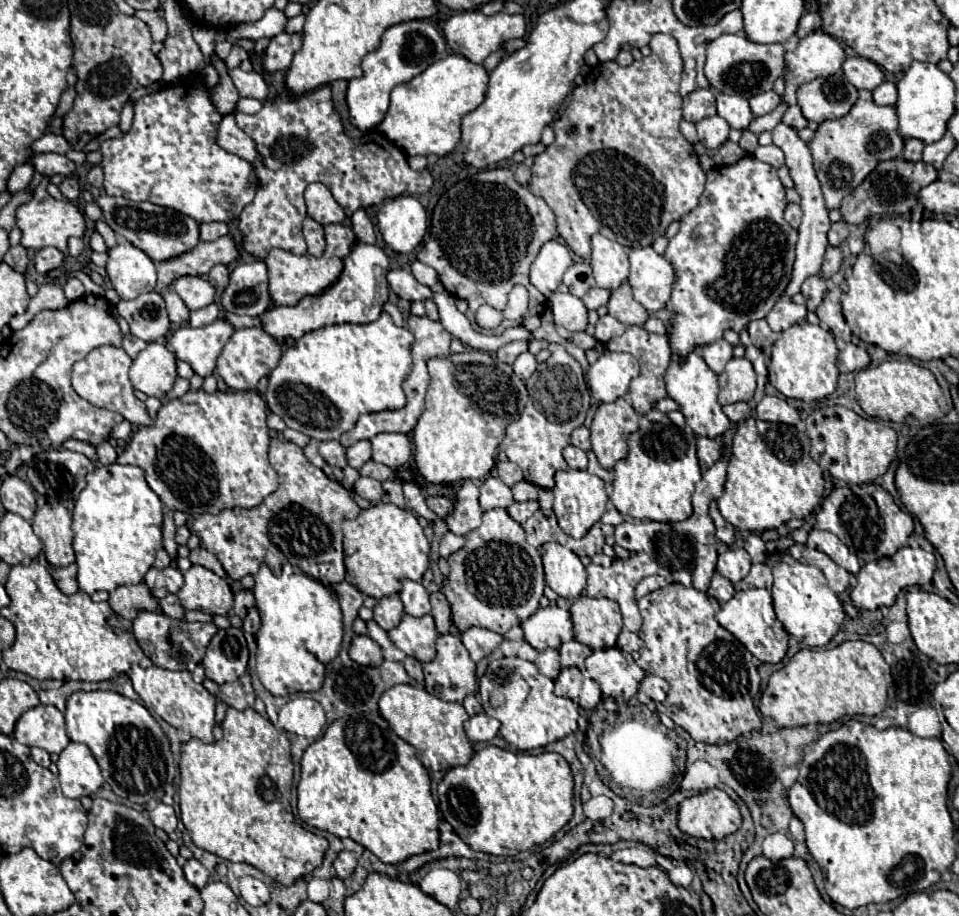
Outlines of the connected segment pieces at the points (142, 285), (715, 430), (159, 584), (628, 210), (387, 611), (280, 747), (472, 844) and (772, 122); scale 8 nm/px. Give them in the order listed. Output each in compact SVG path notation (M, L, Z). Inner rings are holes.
M120 243L108 251L108 277L120 299L136 299L156 287L156 267L152 259L132 243Z
M690 351L684 357L672 355L672 361L664 373L664 381L666 381L668 397L672 397L682 407L680 411L686 417L688 427L696 435L720 437L726 429L730 429L732 421L724 415L722 405L716 399L718 397L718 377L714 371L708 371L708 365L704 363L704 359L696 351Z
M152 567L144 581L148 583L150 591L154 597L162 599L164 595L170 595L170 593L178 593L182 583L184 583L184 577L182 573L176 569L176 567L164 567L164 569L156 569Z
M656 33L650 41L650 49L652 53L640 61L634 61L628 67L620 67L616 61L608 61L608 63L600 63L596 67L590 69L590 73L586 75L586 81L582 85L578 85L572 91L570 103L566 105L566 109L560 113L560 119L552 123L552 129L556 133L556 141L546 147L546 151L542 155L536 155L534 165L532 165L532 181L528 185L528 189L536 195L542 197L548 207L554 211L556 215L556 223L558 223L558 233L560 237L566 241L566 245L580 257L588 259L590 253L590 237L594 233L604 231L604 227L608 231L604 233L614 233L616 241L624 247L646 247L652 245L652 241L660 235L666 233L668 225L672 221L682 219L684 215L688 215L692 209L698 207L700 195L704 193L704 183L706 183L706 173L702 171L700 163L698 163L698 155L692 147L690 141L686 141L686 137L680 133L680 121L682 121L682 97L678 95L678 85L680 85L680 77L682 77L682 57L678 51L678 41L672 35L666 33Z
M382 597L374 607L374 621L386 631L394 629L402 621L402 617L404 617L404 605L400 597Z
M228 709L222 721L224 737L212 745L204 745L200 739L190 739L181 747L180 757L180 819L188 829L196 847L206 849L222 859L248 863L260 869L264 875L276 879L282 885L292 885L296 879L312 873L322 865L328 841L306 831L294 823L290 809L290 785L292 785L292 759L290 741L284 731L276 729L266 717L254 709Z
M494 745L478 751L468 765L450 769L438 785L440 811L444 819L454 827L458 837L474 851L490 855L516 855L534 845L546 843L556 831L560 831L572 819L574 779L566 759L560 753L514 753Z
M780 103L772 113L754 118L748 126L748 130L757 136L764 131L772 131L774 127L781 122L784 111L786 111L786 105L784 105L784 103Z

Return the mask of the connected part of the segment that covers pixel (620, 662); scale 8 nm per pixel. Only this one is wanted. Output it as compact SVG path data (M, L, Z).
M608 647L598 649L586 659L586 669L590 679L594 679L604 697L612 697L616 703L628 703L640 689L644 671L636 665L630 653Z

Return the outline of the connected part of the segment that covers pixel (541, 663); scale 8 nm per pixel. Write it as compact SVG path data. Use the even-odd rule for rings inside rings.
M556 649L542 651L534 663L550 679L556 679L558 673L560 673L560 657L558 657L558 651Z

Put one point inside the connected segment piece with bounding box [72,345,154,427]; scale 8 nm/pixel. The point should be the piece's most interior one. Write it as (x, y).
(101, 377)

